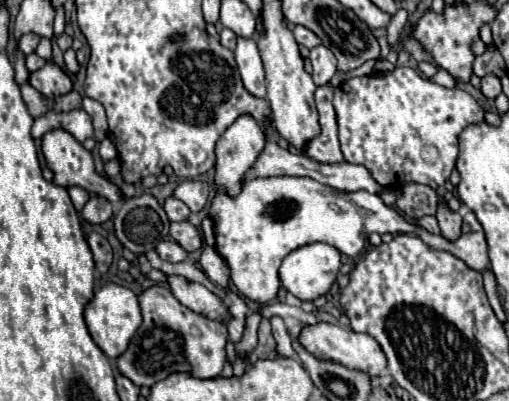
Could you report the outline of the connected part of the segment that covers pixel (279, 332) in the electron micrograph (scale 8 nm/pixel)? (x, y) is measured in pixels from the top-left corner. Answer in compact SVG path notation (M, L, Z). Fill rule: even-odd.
M270 317L270 323L272 323L272 333L274 333L274 339L276 339L276 345L278 345L278 353L286 355L286 357L294 355L292 341L290 341L290 337L286 333L282 317Z

